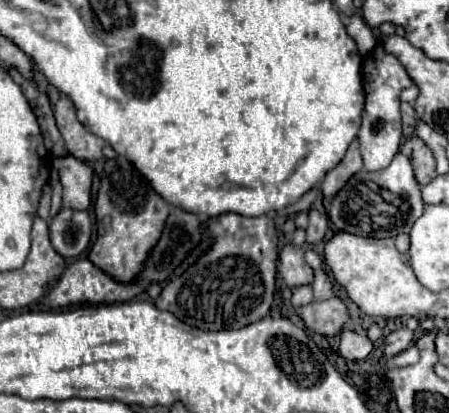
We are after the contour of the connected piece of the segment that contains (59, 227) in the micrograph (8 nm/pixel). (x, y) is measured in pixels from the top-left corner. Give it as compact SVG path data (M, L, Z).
M62 209L50 221L50 241L54 249L64 257L78 257L86 251L92 235L92 223L86 211Z

